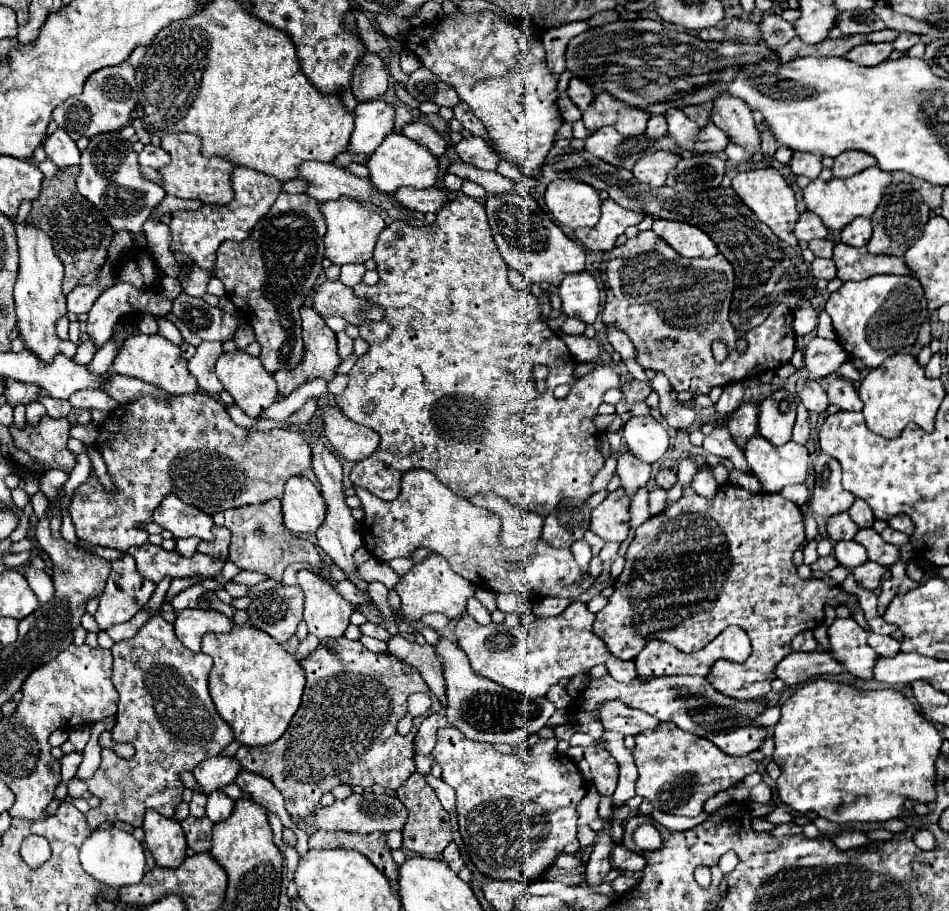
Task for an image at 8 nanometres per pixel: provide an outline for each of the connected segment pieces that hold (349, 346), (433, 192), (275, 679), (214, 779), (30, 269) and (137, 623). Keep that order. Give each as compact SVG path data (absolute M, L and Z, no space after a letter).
M345 331L337 333L337 343L339 343L339 357L341 359L345 359L347 355L353 353L353 339Z
M401 187L395 191L395 197L409 209L415 209L419 213L437 213L443 205L447 205L449 197L445 195L443 189L411 189L411 187Z
M235 625L233 631L225 635L207 633L203 637L203 653L207 653L213 659L213 667L209 673L209 693L213 697L217 713L233 729L235 741L251 747L275 743L289 727L289 721L301 703L305 671L299 665L299 661L293 655L289 655L283 649L283 645L279 645L273 637L265 635L265 631L255 629L251 625Z
M217 755L217 757L205 759L201 765L197 765L193 769L193 777L195 777L197 785L201 787L201 793L209 795L209 793L233 783L239 771L241 771L241 765L237 759Z
M13 219L15 229L17 229L17 241L19 241L19 275L17 275L17 283L15 283L15 315L17 315L17 331L19 337L25 343L27 351L33 351L43 363L51 363L57 355L67 355L69 359L75 355L77 345L71 341L63 341L57 331L55 331L55 323L67 313L65 307L65 295L61 293L61 279L63 279L63 263L57 259L51 239L41 231L35 229L27 223L17 223L17 219Z
M139 611L133 619L129 619L127 623L119 623L119 625L113 625L107 629L107 635L113 639L113 641L123 641L123 639L131 639L143 625L145 621L149 621L153 613L151 611Z

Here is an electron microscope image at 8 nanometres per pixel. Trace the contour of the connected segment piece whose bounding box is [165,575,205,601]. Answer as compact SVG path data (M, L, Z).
M197 575L197 579L173 579L173 583L171 583L171 587L169 587L167 595L165 595L165 601L169 601L169 599L175 597L177 593L181 593L183 589L187 589L187 587L191 587L191 585L197 585L197 583L201 583L201 581L205 581L205 579L201 579L199 575Z

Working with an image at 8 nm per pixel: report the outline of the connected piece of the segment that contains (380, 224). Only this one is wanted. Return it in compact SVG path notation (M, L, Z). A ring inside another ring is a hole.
M337 199L335 203L321 205L323 217L327 221L327 235L325 235L325 257L331 259L335 265L345 263L365 263L373 259L373 249L377 243L377 235L385 229L385 221L377 211L355 203L351 199Z

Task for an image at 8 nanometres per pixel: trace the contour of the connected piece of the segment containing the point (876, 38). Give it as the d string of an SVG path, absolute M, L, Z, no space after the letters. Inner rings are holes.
M884 29L882 31L872 32L866 36L867 42L879 43L879 42L893 42L899 33L891 31L890 29Z

